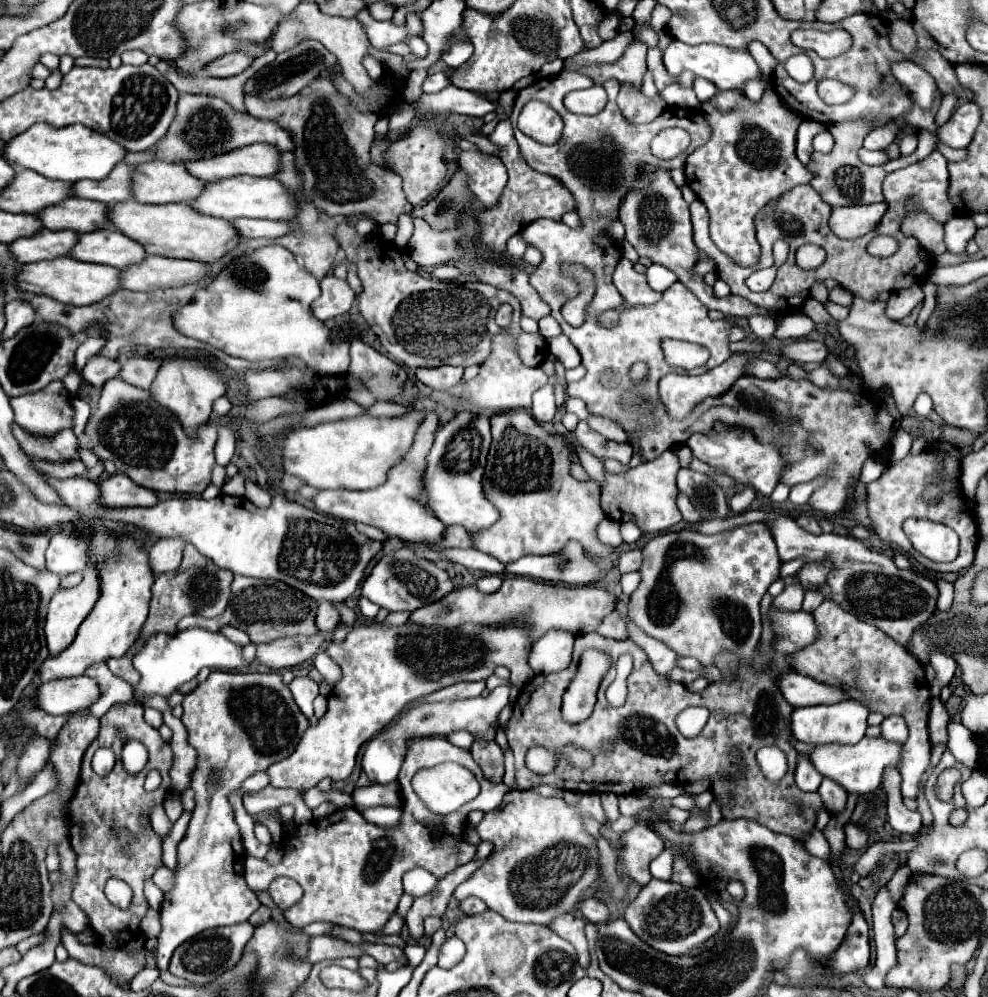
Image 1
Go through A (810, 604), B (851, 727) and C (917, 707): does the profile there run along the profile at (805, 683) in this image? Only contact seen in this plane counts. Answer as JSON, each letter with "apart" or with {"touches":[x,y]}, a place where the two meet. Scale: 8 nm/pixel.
{"A":"apart","B":{"touches":[821,704]},"C":{"touches":[821,681]}}

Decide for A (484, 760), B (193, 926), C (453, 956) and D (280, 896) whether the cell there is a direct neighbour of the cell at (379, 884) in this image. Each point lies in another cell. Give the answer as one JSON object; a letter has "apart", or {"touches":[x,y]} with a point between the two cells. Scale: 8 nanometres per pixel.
{"A":{"touches":[481,769]},"B":{"touches":[244,876]},"C":"apart","D":{"touches":[295,882]}}

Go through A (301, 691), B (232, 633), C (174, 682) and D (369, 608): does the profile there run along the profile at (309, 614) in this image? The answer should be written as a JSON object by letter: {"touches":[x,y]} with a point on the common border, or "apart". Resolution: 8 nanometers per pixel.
{"A":"apart","B":{"touches":[239,628]},"C":{"touches":[207,629]},"D":"apart"}

